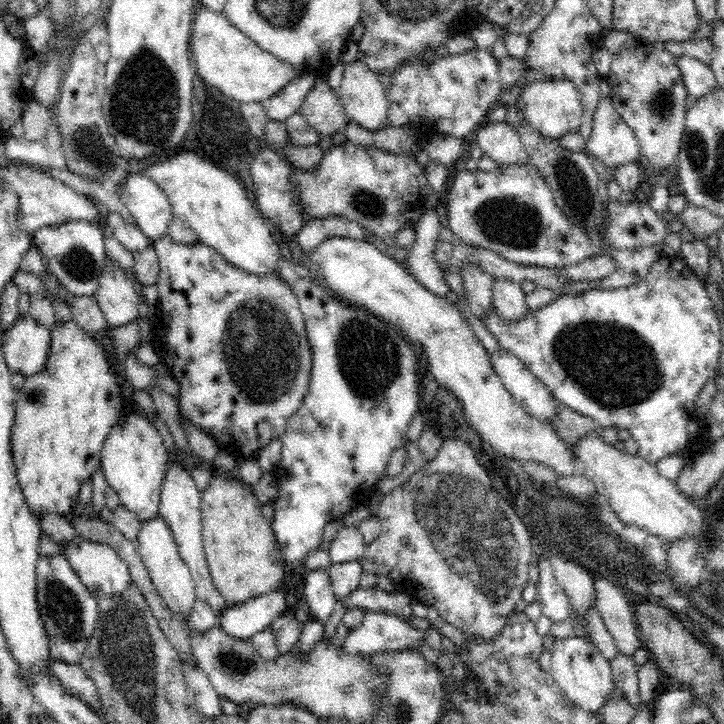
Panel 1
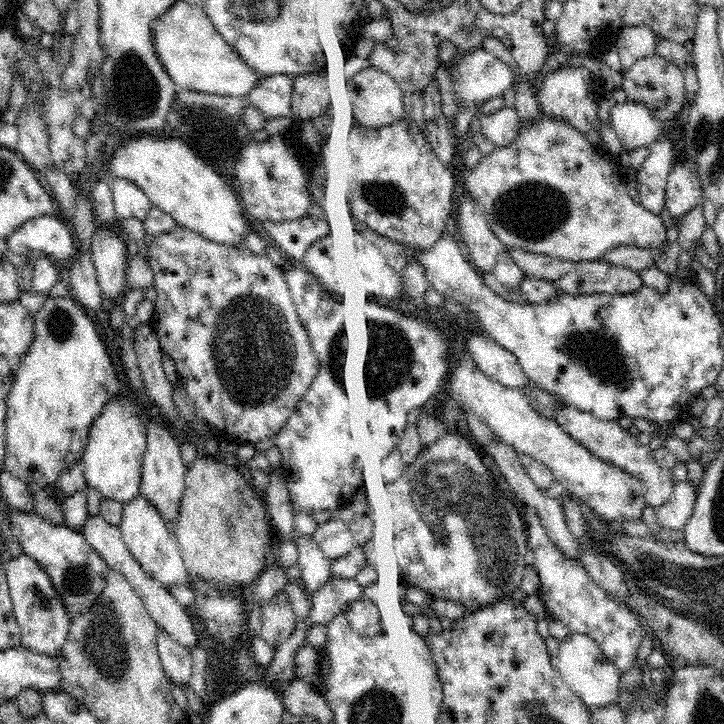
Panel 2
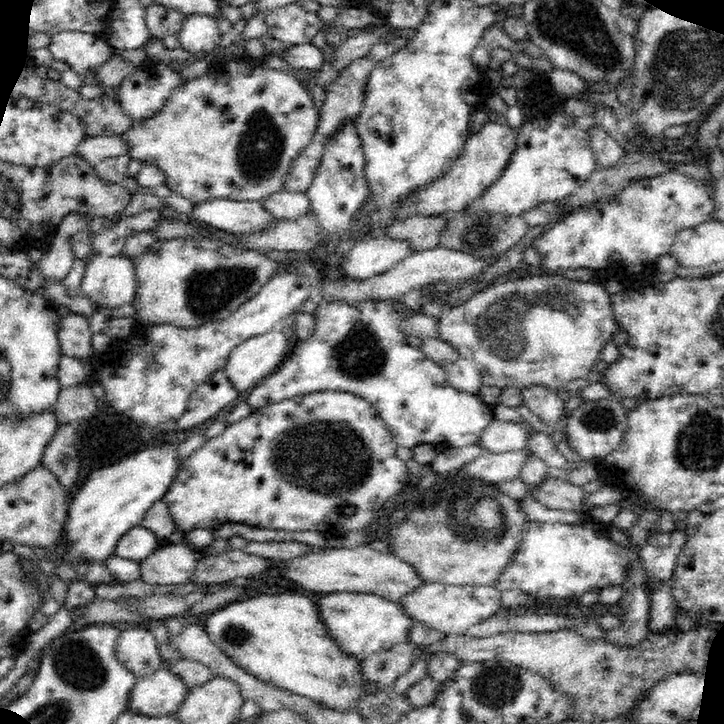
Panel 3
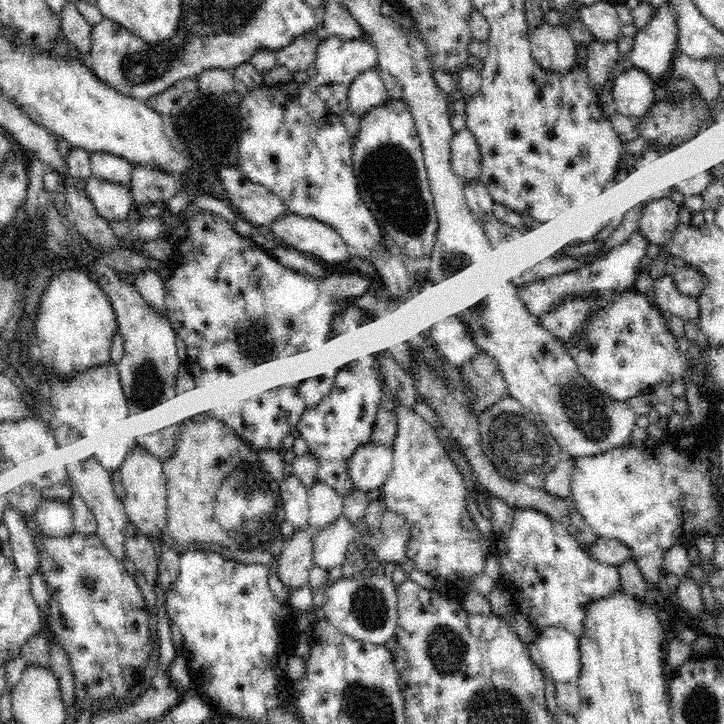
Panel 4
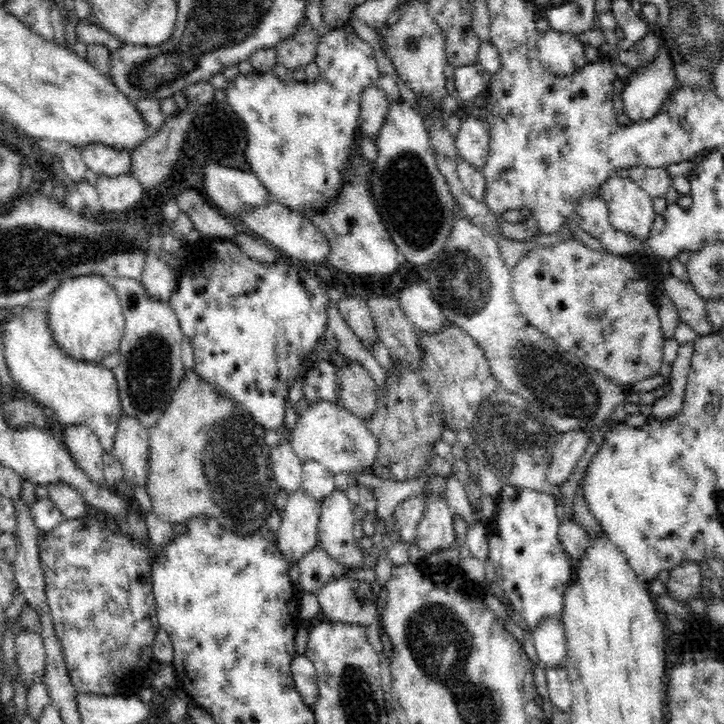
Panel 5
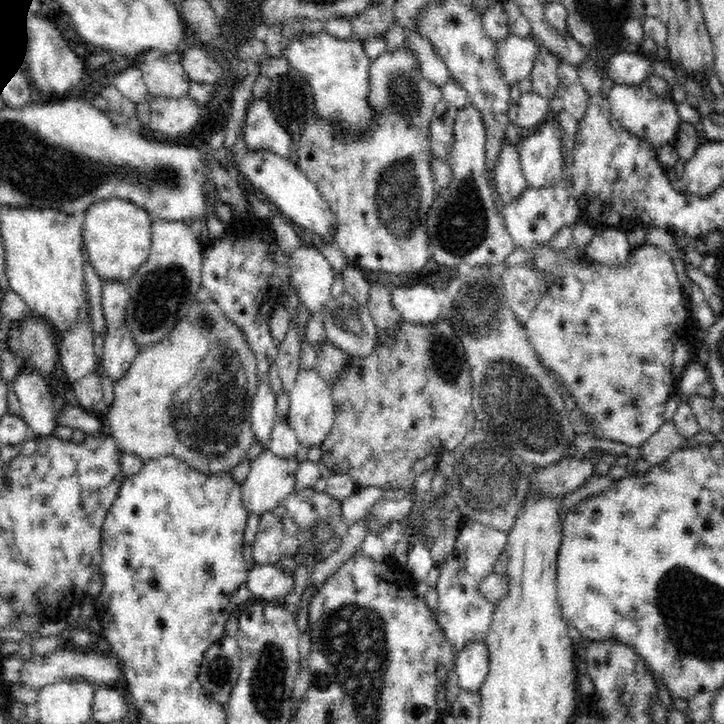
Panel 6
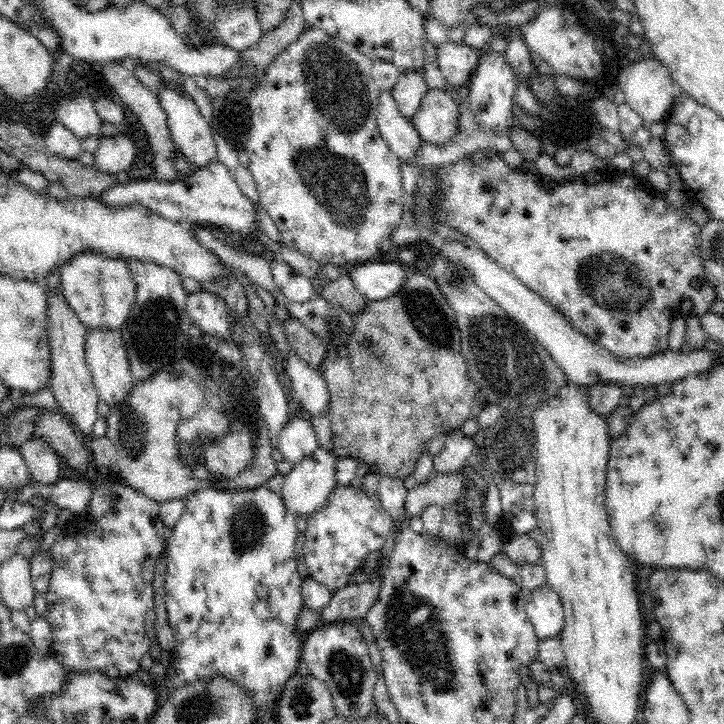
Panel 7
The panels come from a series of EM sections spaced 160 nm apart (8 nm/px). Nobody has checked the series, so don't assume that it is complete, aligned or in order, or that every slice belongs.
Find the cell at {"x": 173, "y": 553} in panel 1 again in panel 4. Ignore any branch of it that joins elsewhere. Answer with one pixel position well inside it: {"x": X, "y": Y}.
{"x": 144, "y": 476}

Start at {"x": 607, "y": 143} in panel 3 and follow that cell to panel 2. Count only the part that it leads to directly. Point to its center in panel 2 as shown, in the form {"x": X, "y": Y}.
{"x": 675, "y": 516}

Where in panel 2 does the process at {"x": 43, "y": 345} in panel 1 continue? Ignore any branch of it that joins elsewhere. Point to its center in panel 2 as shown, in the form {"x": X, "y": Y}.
{"x": 11, "y": 327}

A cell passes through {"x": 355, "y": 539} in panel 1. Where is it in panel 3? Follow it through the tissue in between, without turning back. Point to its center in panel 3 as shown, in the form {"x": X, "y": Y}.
{"x": 503, "y": 435}

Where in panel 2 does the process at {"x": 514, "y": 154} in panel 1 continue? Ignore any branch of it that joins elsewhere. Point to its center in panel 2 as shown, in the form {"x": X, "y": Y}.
{"x": 502, "y": 128}

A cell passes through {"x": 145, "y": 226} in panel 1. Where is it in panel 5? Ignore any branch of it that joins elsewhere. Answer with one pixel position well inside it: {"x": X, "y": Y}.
{"x": 105, "y": 162}

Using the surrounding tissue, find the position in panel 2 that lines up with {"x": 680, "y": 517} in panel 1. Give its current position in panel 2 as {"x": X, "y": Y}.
{"x": 688, "y": 516}

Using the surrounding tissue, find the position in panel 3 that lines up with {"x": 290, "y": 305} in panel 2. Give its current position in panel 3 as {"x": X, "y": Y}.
{"x": 289, "y": 408}

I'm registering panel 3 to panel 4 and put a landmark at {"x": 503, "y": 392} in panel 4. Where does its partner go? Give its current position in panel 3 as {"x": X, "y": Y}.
{"x": 420, "y": 236}

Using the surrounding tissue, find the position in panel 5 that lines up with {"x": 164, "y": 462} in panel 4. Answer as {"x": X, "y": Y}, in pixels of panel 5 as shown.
{"x": 160, "y": 454}

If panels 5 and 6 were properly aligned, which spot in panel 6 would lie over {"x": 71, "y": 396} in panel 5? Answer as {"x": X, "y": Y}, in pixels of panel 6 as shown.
{"x": 72, "y": 320}

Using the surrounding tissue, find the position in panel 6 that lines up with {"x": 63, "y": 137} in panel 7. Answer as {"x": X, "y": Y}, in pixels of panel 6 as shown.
{"x": 131, "y": 68}

